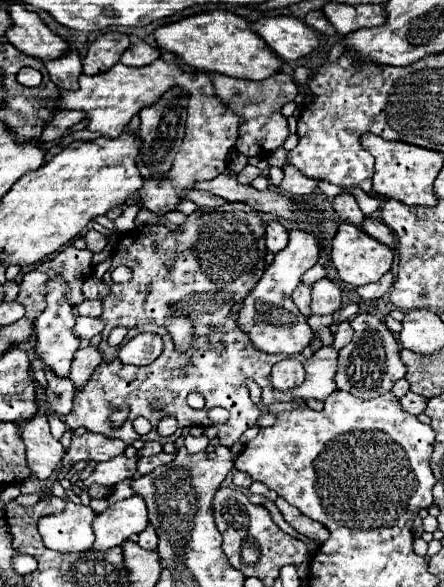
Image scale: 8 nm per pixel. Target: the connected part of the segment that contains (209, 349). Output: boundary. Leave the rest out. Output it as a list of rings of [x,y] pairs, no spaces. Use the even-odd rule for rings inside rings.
[[[235,202],[231,212],[219,212],[219,210],[209,210],[209,208],[193,212],[191,216],[187,216],[187,222],[181,226],[181,232],[177,232],[177,234],[167,230],[165,226],[153,226],[153,228],[133,228],[131,232],[125,232],[119,238],[119,242],[117,242],[117,246],[113,250],[113,264],[125,264],[127,268],[131,268],[133,278],[127,284],[113,284],[111,282],[111,294],[107,294],[103,298],[103,314],[101,314],[101,318],[107,322],[105,330],[101,332],[103,340],[99,344],[99,350],[103,352],[103,364],[99,364],[95,368],[95,372],[91,374],[89,382],[83,386],[83,392],[75,394],[73,410],[65,416],[65,422],[67,422],[67,426],[71,430],[75,430],[79,426],[85,426],[89,432],[97,432],[97,434],[103,434],[107,438],[119,438],[125,444],[131,444],[135,440],[147,440],[147,442],[155,440],[159,444],[167,444],[167,442],[175,442],[181,436],[185,426],[193,426],[193,424],[205,426],[205,428],[207,426],[215,426],[215,428],[219,428],[221,444],[231,448],[235,442],[239,442],[241,434],[247,428],[257,424],[257,418],[261,414],[267,414],[267,406],[269,404],[273,404],[273,402],[289,402],[289,400],[295,400],[295,398],[325,400],[331,392],[337,390],[335,380],[333,380],[335,370],[337,370],[337,352],[335,352],[333,346],[323,346],[319,352],[315,352],[309,358],[309,362],[303,362],[303,366],[305,366],[305,382],[303,382],[303,386],[299,386],[295,390],[279,392],[279,390],[275,390],[271,386],[269,374],[271,374],[271,366],[275,362],[287,358],[287,356],[283,356],[283,354],[265,354],[265,352],[255,350],[251,340],[249,340],[249,336],[243,334],[235,326],[235,312],[239,310],[239,304],[247,298],[251,288],[255,288],[255,284],[263,276],[263,270],[265,270],[265,228],[267,228],[267,224],[271,220],[277,220],[277,218],[271,216],[271,214],[261,214],[261,212],[253,210],[251,206],[247,206],[243,202]],[[185,228],[195,228],[195,234],[187,238],[185,236]],[[211,254],[215,254],[215,260],[209,258]],[[167,314],[183,314],[183,316],[191,316],[193,318],[193,322],[195,322],[195,344],[193,344],[193,350],[189,352],[189,356],[181,356],[179,352],[175,352],[173,340],[171,340],[169,332],[163,326],[163,320],[165,320]],[[115,326],[127,326],[129,334],[127,334],[125,342],[131,340],[133,336],[141,334],[141,332],[155,332],[155,334],[159,334],[165,340],[163,354],[155,362],[151,362],[149,366],[125,366],[125,364],[121,364],[119,358],[115,356],[117,348],[107,344],[107,336],[109,336],[109,332]],[[219,342],[227,344],[223,348],[223,352],[215,350],[215,344],[219,344]],[[247,378],[255,380],[261,386],[261,390],[263,390],[263,396],[261,396],[259,404],[253,404],[249,400],[249,390],[245,386]],[[189,392],[199,392],[205,398],[205,408],[203,410],[193,410],[185,402]],[[153,400],[163,400],[167,406],[163,410],[153,410],[151,408]],[[123,402],[131,406],[129,420],[121,428],[111,428],[109,414],[113,412],[113,408],[121,406]],[[213,406],[227,408],[231,412],[231,418],[225,424],[211,424],[207,412]],[[137,416],[145,416],[153,424],[153,430],[147,436],[139,436],[133,430],[133,420]],[[165,416],[175,416],[177,422],[179,422],[177,432],[173,436],[169,436],[169,438],[161,438],[157,434],[157,422],[161,418],[165,418]]]

